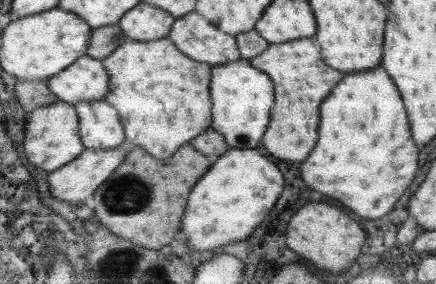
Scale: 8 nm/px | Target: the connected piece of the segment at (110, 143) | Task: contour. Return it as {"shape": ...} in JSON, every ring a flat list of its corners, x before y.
{"shape":[[109,100,83,101,77,108,88,149,115,150,129,142,119,109]]}

